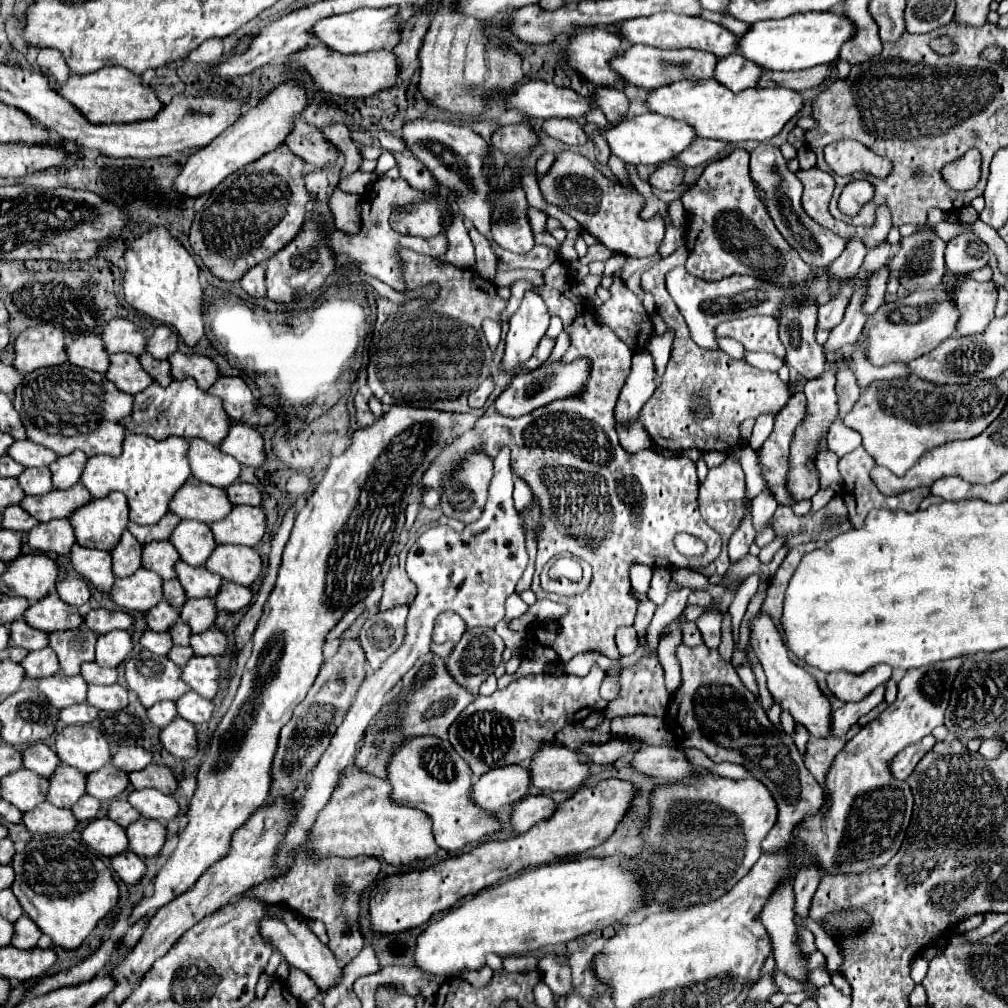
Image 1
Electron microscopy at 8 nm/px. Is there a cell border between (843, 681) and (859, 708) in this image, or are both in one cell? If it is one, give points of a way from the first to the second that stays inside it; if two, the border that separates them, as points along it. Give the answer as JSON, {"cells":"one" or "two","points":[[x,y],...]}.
{"cells":"two","points":[[844,702],[861,701],[862,699],[864,699],[864,697],[867,697],[873,690],[876,690],[876,687],[886,684]]}

